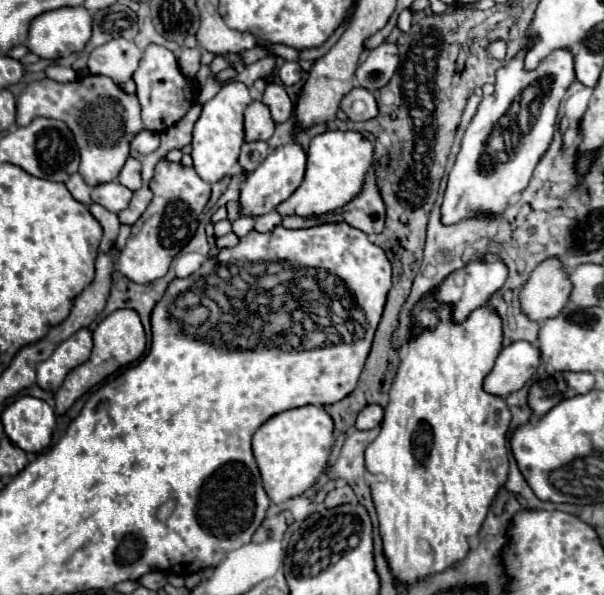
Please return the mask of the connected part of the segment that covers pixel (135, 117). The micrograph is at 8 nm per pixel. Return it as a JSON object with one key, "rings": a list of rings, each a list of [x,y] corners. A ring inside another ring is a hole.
{"rings":[[[84,76],[68,84],[58,84],[50,78],[30,82],[26,90],[18,96],[16,108],[18,126],[28,126],[34,118],[44,116],[64,120],[72,128],[82,158],[80,176],[88,186],[98,186],[116,180],[128,158],[132,136],[144,128],[136,96],[124,94],[106,76]]]}

